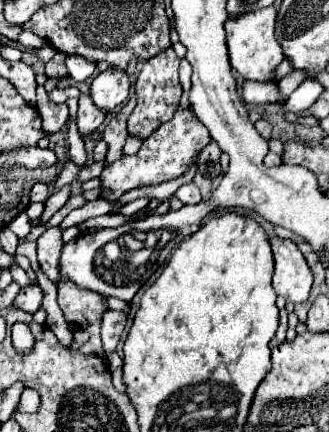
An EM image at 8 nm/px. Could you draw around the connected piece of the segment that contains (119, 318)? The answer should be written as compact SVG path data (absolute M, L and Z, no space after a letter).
M105 311L103 315L103 321L101 321L101 339L103 339L103 349L107 353L113 353L117 343L119 343L119 337L125 329L125 313L121 311Z

